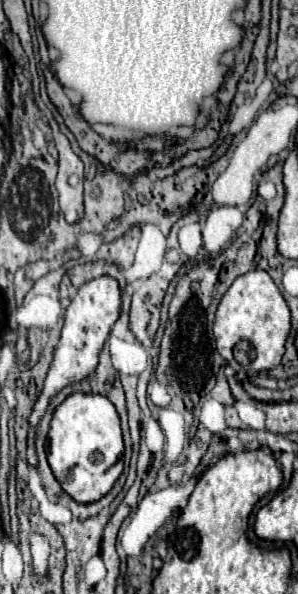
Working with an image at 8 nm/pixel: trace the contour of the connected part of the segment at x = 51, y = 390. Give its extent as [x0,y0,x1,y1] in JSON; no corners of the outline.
[28,276,122,468]

